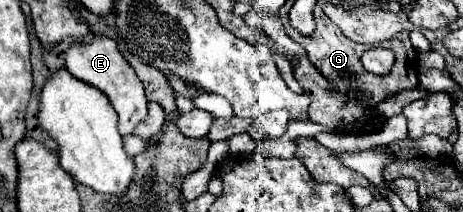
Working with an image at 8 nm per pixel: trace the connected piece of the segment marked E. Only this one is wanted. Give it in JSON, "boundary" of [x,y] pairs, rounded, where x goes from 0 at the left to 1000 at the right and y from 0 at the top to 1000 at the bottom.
{"boundary":[[[207,165],[203,203],[190,203],[190,212],[160,203],[160,212],[151,212],[151,231],[143,241],[143,325],[156,354],[164,354],[168,373],[212,410],[216,429],[225,429],[233,448],[238,486],[246,495],[246,514],[255,533],[259,637],[285,627],[289,599],[315,552],[320,467],[315,467],[315,439],[311,439],[311,401],[294,363],[281,297],[268,278],[268,259],[255,241],[246,184],[238,184],[229,165]]]}

